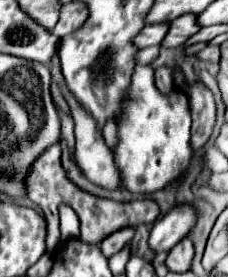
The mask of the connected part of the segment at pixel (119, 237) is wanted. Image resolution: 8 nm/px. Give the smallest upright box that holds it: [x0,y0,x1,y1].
[101,228,135,258]

